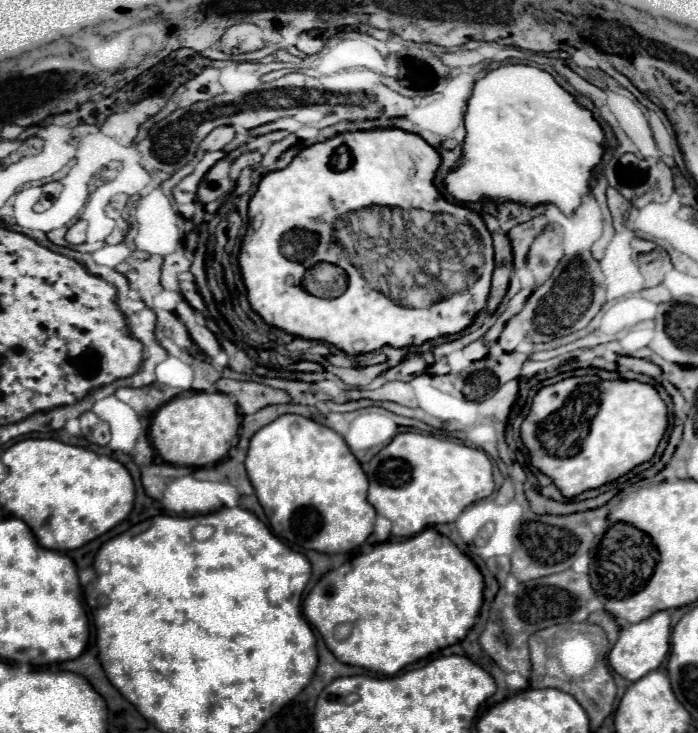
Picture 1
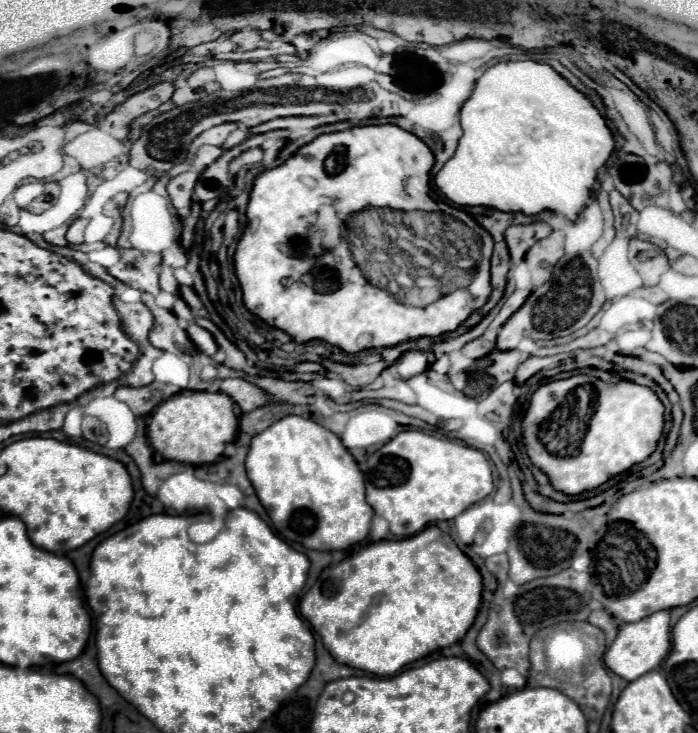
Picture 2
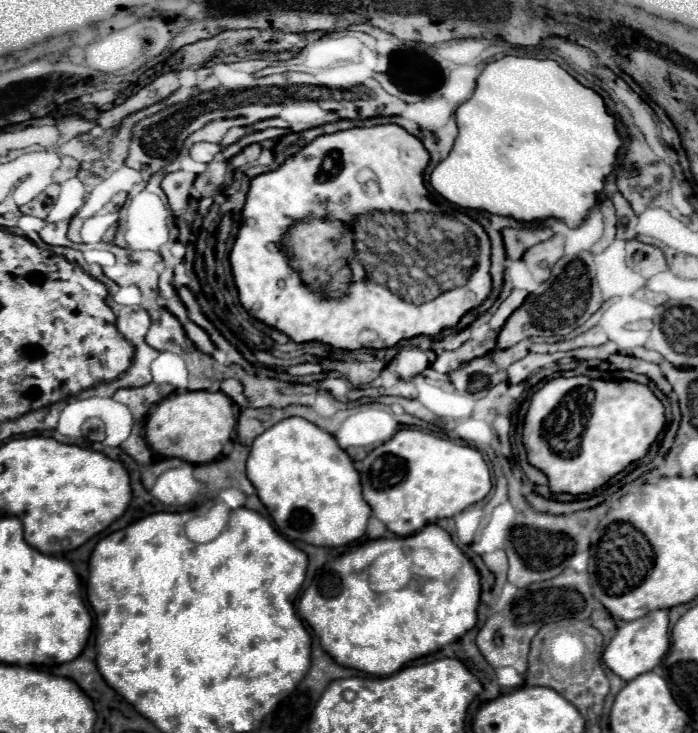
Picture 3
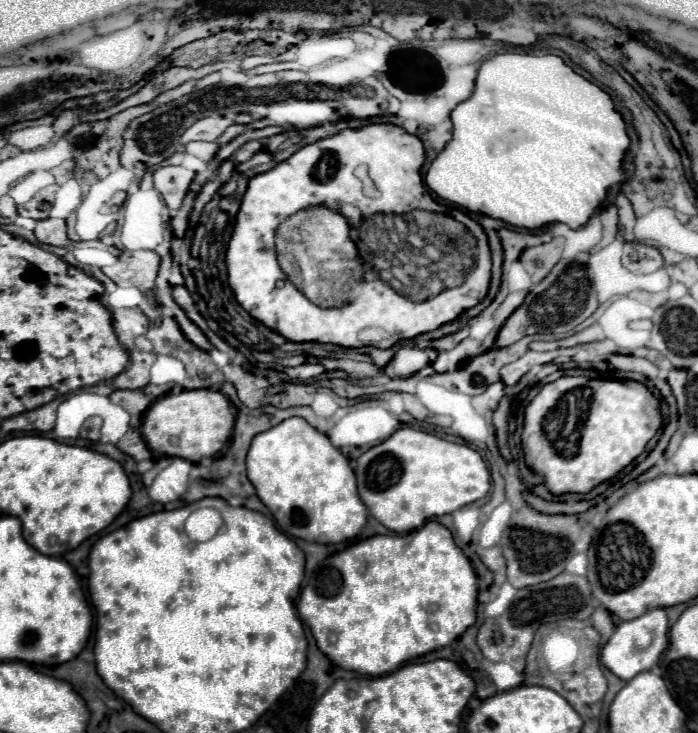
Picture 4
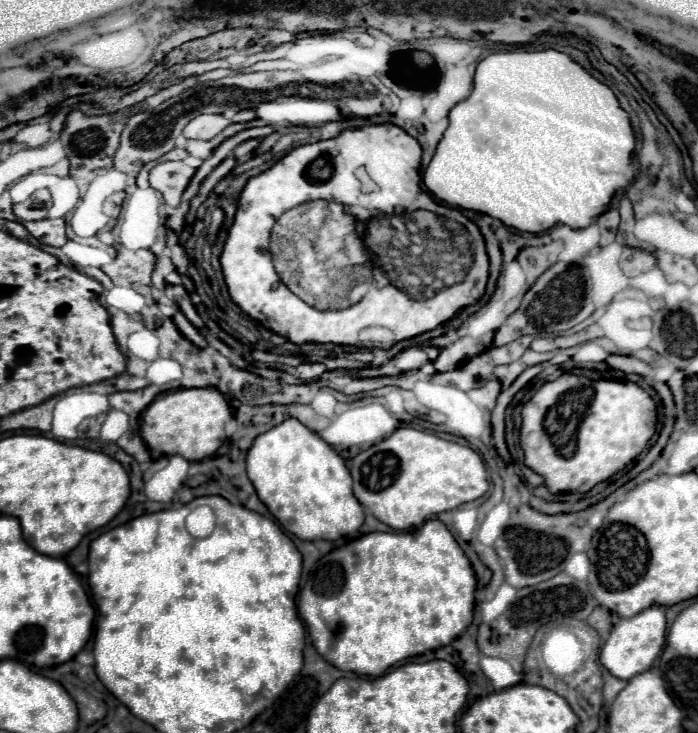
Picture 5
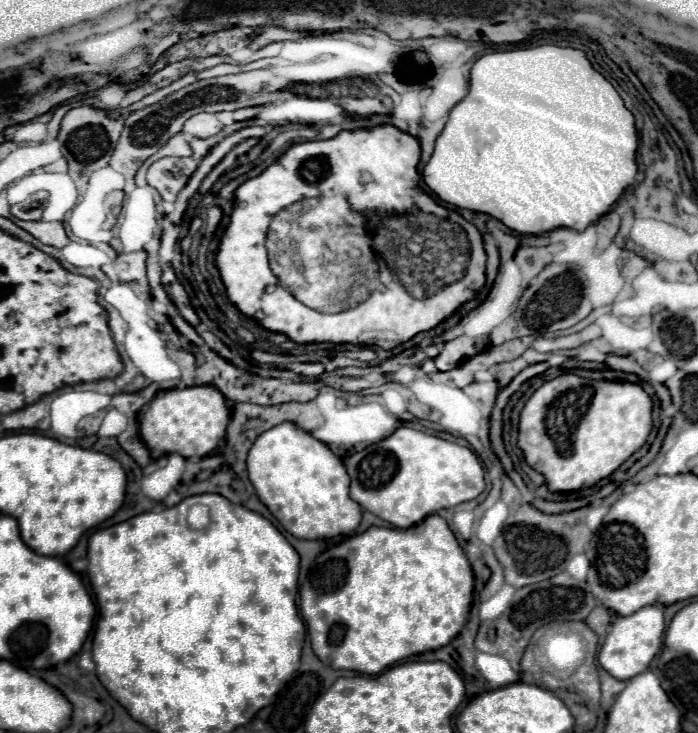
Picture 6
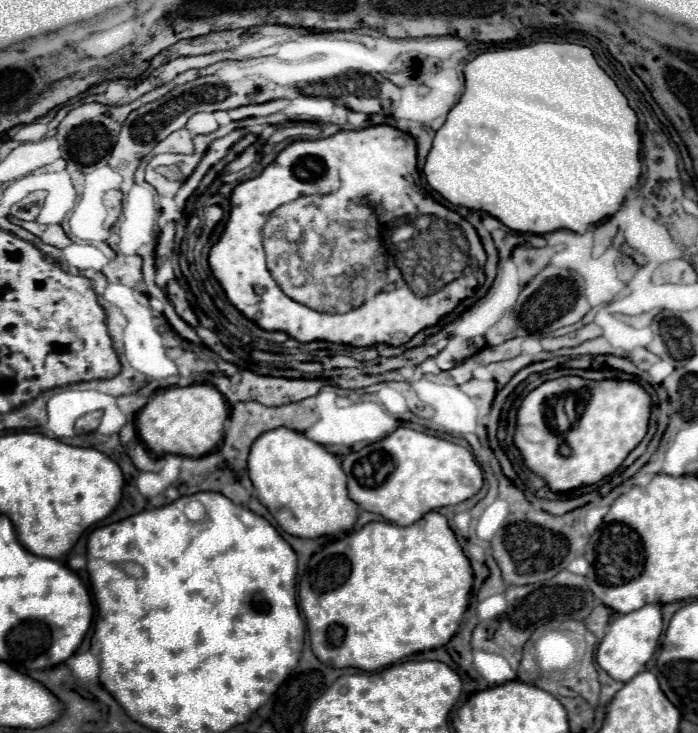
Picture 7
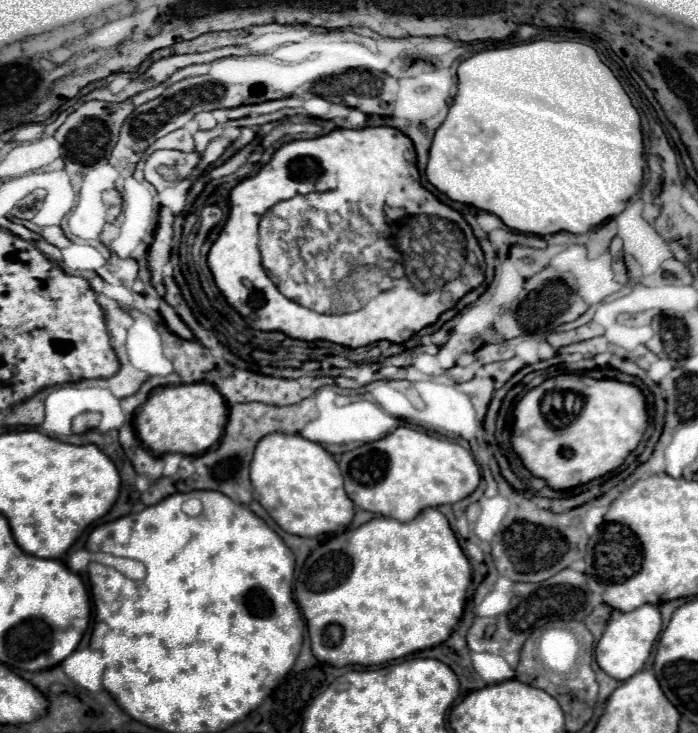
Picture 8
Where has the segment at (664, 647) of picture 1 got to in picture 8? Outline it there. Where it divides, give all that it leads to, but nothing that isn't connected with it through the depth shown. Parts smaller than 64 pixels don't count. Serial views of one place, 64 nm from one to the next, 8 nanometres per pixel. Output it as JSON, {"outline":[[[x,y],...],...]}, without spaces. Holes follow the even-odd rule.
{"outline":[[[644,604],[632,612],[616,612],[608,620],[604,634],[596,644],[594,656],[598,666],[616,680],[622,680],[622,682],[628,680],[630,676],[642,670],[660,630],[662,630],[662,620],[660,620],[660,610],[656,604]]]}

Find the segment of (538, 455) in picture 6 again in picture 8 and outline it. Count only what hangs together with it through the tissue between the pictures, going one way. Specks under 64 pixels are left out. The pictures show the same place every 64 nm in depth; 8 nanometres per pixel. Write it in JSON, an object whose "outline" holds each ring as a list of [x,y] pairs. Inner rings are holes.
{"outline":[[[560,374],[532,388],[516,404],[514,418],[516,422],[512,430],[512,448],[522,458],[524,466],[534,476],[544,478],[552,490],[568,490],[616,470],[626,460],[626,456],[640,444],[642,434],[648,426],[644,396],[636,386],[618,380],[594,380],[576,374]]]}

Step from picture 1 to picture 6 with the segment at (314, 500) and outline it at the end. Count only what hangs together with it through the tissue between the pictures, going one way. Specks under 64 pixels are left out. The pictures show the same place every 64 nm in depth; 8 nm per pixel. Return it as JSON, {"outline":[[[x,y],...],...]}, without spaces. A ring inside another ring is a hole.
{"outline":[[[278,424],[256,438],[248,452],[248,476],[262,504],[296,538],[348,536],[362,520],[360,506],[348,496],[348,474],[342,460],[296,424]]]}

